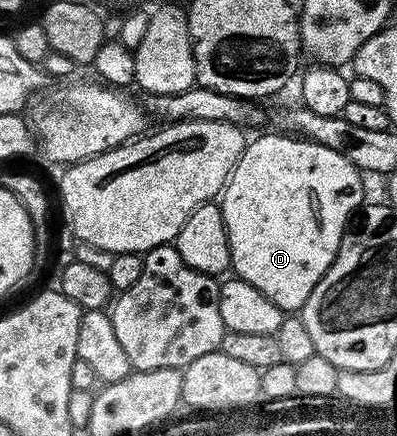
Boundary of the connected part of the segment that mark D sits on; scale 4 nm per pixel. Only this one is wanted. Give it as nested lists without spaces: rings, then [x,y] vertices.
[[[271,133],[268,137],[257,138],[252,145],[250,142],[244,148],[235,170],[223,186],[221,208],[229,235],[234,276],[257,287],[261,295],[273,299],[273,303],[277,303],[277,307],[284,311],[299,311],[325,271],[329,271],[344,231],[354,217],[355,210],[364,204],[365,177],[356,165],[345,159],[345,155],[316,141],[300,139],[295,135],[287,136],[278,137]]]

